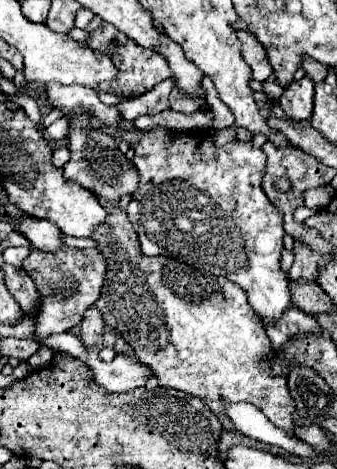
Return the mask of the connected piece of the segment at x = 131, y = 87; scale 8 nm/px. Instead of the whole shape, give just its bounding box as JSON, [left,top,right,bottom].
[84,24,172,98]

